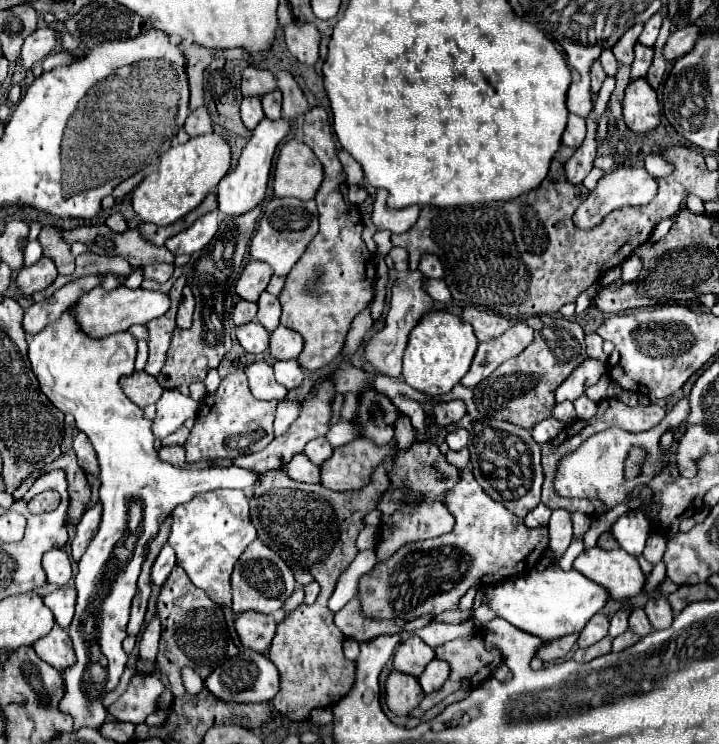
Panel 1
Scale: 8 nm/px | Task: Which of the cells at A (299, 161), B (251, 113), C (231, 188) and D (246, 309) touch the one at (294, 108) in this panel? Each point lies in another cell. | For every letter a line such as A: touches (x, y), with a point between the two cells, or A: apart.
A: apart
B: apart
C: touches (288, 119)
D: apart

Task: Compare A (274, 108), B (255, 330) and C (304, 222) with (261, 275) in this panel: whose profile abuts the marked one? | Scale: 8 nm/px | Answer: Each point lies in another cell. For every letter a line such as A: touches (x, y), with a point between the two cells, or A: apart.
A: apart
B: apart
C: touches (264, 262)

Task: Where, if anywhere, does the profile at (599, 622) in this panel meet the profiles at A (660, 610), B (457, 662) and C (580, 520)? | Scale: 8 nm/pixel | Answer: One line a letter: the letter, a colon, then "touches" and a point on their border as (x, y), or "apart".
A: apart
B: apart
C: apart

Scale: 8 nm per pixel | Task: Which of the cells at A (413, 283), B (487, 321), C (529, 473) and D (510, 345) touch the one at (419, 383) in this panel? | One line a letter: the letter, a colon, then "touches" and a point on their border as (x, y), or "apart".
A: touches (408, 339)
B: touches (472, 327)
C: touches (449, 391)
D: touches (471, 363)

